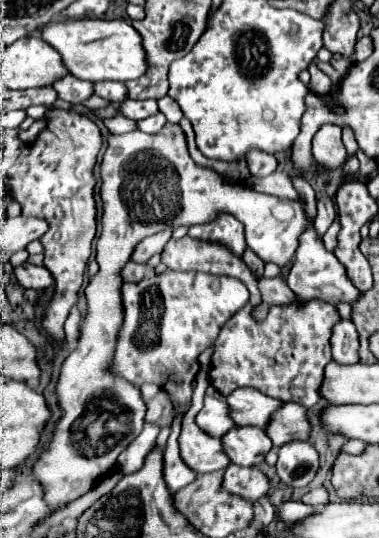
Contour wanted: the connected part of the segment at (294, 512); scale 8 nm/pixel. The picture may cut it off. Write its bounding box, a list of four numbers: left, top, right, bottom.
[278,502,316,522]

